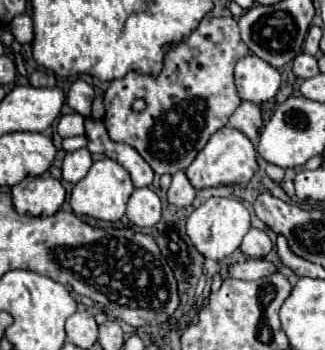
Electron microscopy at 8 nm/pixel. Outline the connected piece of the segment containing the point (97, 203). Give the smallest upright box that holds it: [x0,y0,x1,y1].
[69,158,134,222]

